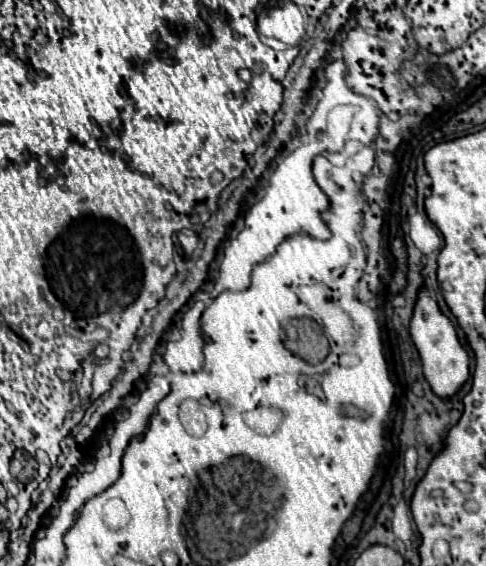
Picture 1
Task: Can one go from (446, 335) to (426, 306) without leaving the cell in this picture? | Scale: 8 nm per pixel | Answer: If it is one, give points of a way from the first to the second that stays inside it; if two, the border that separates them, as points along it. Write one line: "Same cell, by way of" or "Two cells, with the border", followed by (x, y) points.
Same cell, by way of (440, 319)

